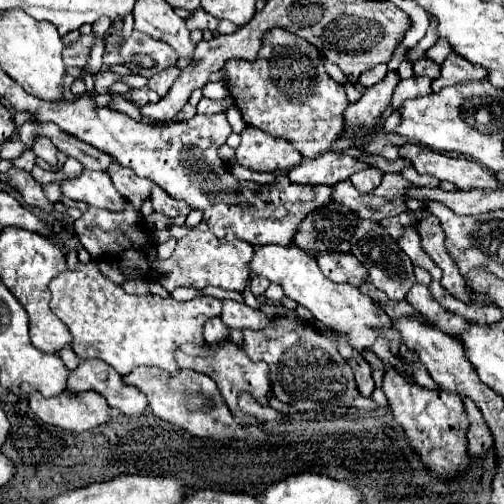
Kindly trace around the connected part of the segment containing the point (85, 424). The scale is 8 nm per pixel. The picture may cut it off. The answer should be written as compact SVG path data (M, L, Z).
M37 390L27 392L31 410L47 424L65 428L65 430L91 430L109 420L107 400L93 392L61 392L57 396L45 398Z

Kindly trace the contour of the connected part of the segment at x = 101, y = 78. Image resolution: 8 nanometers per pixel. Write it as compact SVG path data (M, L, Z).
M107 70L103 74L95 74L95 92L97 94L107 94L111 90L111 86L119 80L121 80L121 76L111 72L111 70Z

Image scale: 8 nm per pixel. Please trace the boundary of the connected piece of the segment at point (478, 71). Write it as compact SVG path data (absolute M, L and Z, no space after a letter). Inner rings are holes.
M451 52L445 58L445 62L441 64L441 76L433 80L431 88L434 93L437 93L441 91L443 86L459 84L459 82L471 82L471 80L483 80L485 76L487 74L481 66L475 66L469 60Z

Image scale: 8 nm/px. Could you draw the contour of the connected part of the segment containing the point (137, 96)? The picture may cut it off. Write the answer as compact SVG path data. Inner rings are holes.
M143 86L143 88L133 88L131 90L131 100L141 108L141 106L145 106L145 104L151 104L151 102L157 102L159 100L159 96L157 96L157 92L153 92L151 88L147 88L147 86Z

